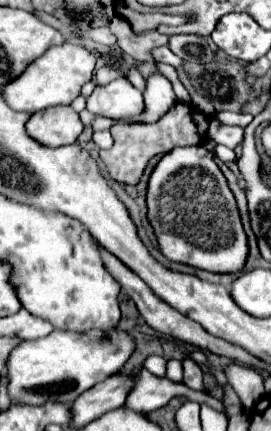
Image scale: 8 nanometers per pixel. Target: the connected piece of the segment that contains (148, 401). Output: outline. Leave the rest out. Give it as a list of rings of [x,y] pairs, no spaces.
[[[146,368],[138,370],[132,376],[132,380],[134,380],[134,388],[128,392],[124,406],[142,414],[148,414],[166,406],[174,396],[186,396],[186,399],[196,400],[200,404],[206,404],[206,400],[210,400],[208,394],[190,390],[184,383],[172,382],[168,378],[158,378]]]

